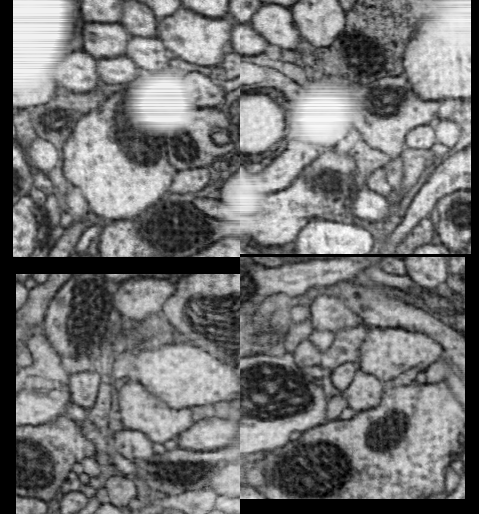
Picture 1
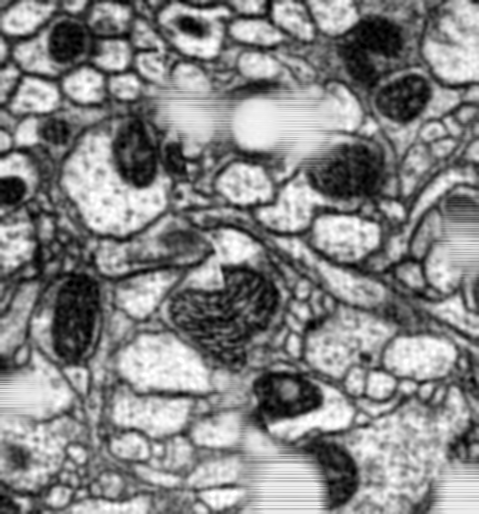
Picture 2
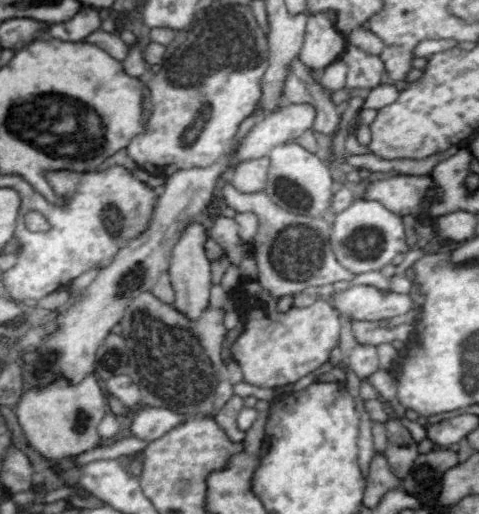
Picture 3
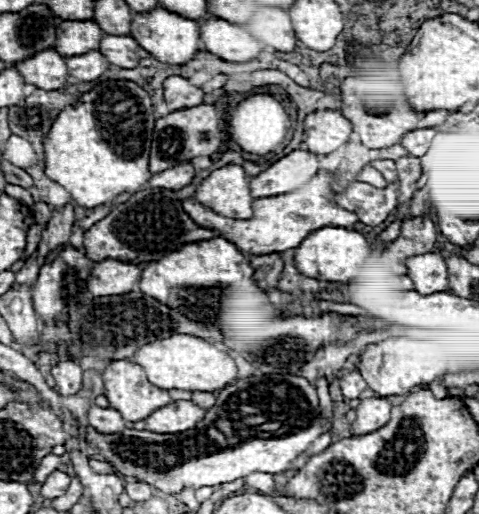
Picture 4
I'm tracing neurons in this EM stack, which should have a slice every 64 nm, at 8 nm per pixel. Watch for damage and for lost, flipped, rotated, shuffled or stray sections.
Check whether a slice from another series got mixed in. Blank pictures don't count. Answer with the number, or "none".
3

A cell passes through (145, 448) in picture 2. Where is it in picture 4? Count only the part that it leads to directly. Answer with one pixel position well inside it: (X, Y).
(108, 421)

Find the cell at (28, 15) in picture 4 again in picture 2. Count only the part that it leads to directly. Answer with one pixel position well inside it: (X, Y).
(65, 44)

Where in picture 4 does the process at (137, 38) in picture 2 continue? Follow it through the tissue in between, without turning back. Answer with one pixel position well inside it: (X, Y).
(112, 15)

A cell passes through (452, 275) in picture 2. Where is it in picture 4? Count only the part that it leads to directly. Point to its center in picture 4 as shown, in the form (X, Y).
(430, 273)

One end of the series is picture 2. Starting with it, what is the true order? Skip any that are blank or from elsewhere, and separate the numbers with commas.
2, 1, 4

